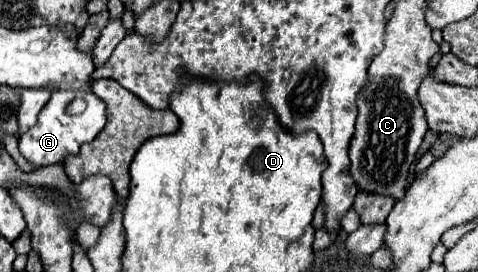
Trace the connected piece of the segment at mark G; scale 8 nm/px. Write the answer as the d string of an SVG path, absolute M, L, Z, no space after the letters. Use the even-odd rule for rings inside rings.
M54 91L50 101L44 105L44 109L38 115L38 123L34 127L28 129L28 133L24 133L20 137L20 153L34 165L54 165L54 163L62 163L66 155L74 155L78 153L82 143L90 143L106 125L106 103L102 99L98 99L92 91L86 97L88 107L78 113L78 115L68 115L66 107L72 103L76 95L72 95L72 91Z

